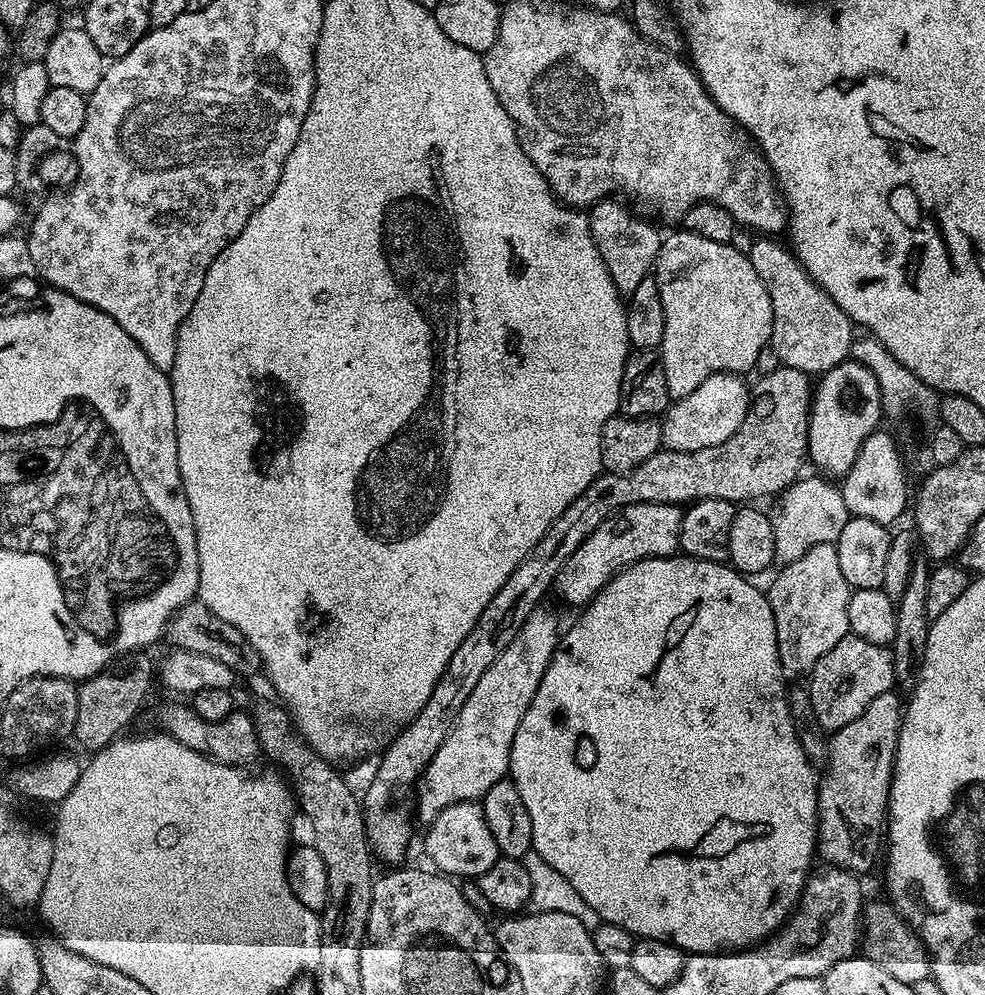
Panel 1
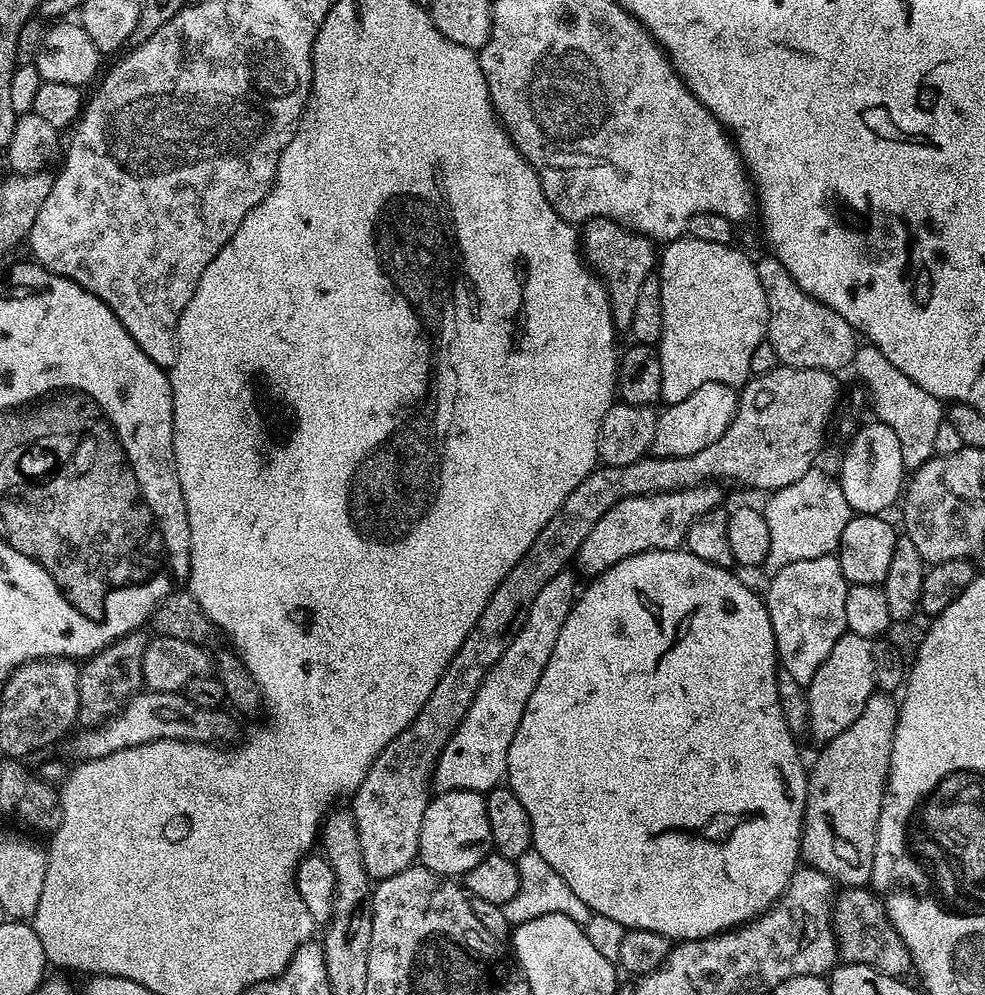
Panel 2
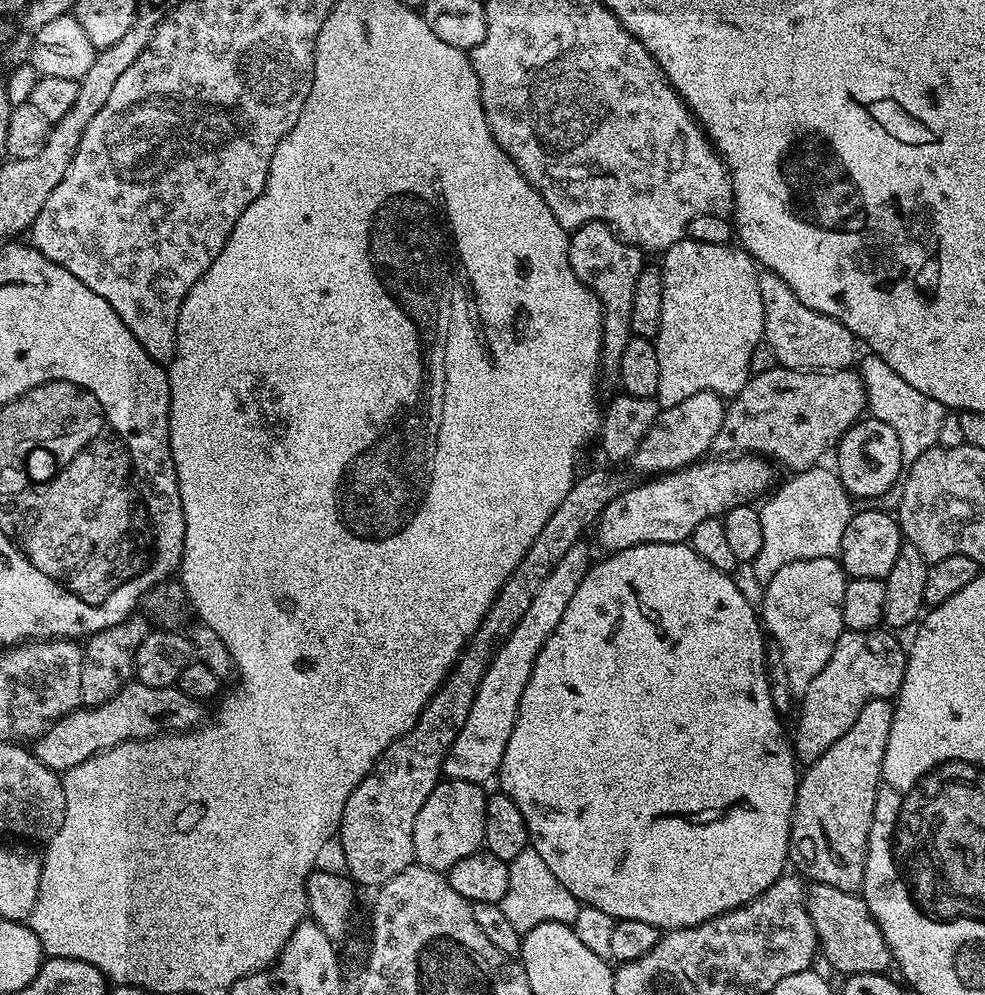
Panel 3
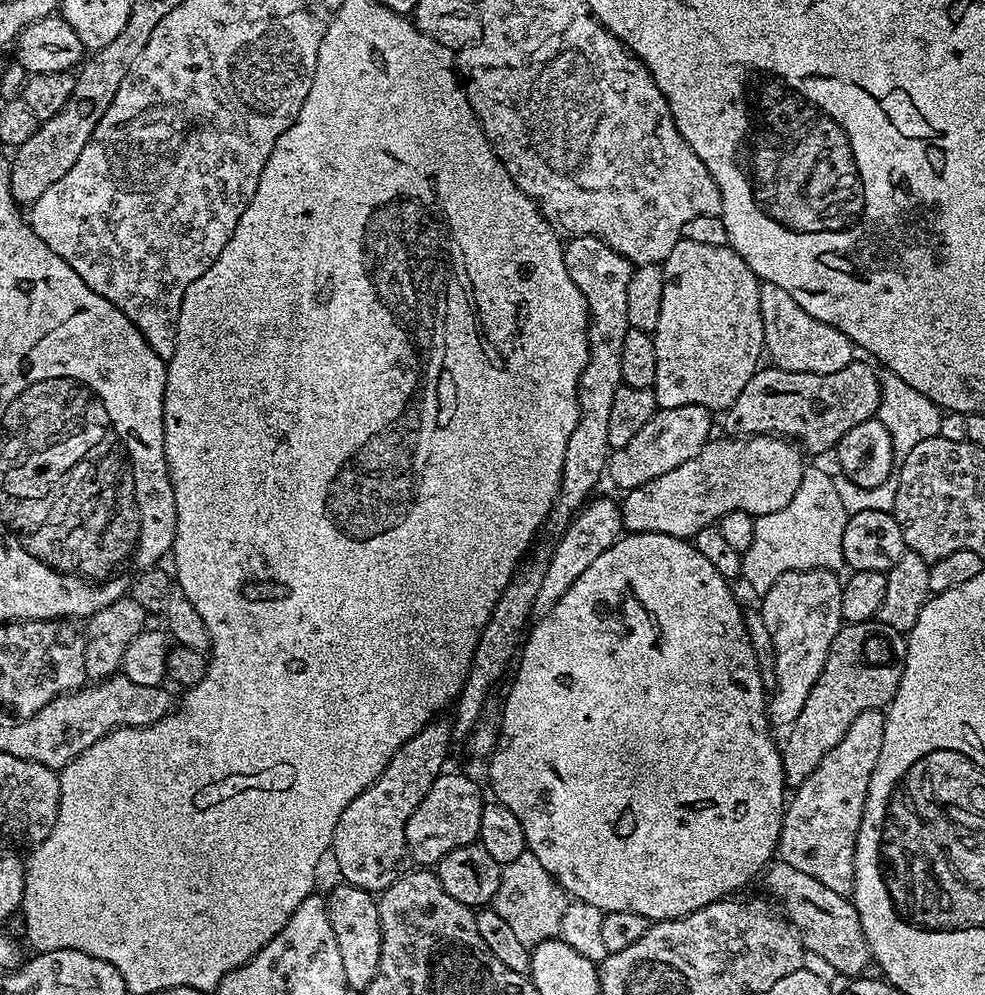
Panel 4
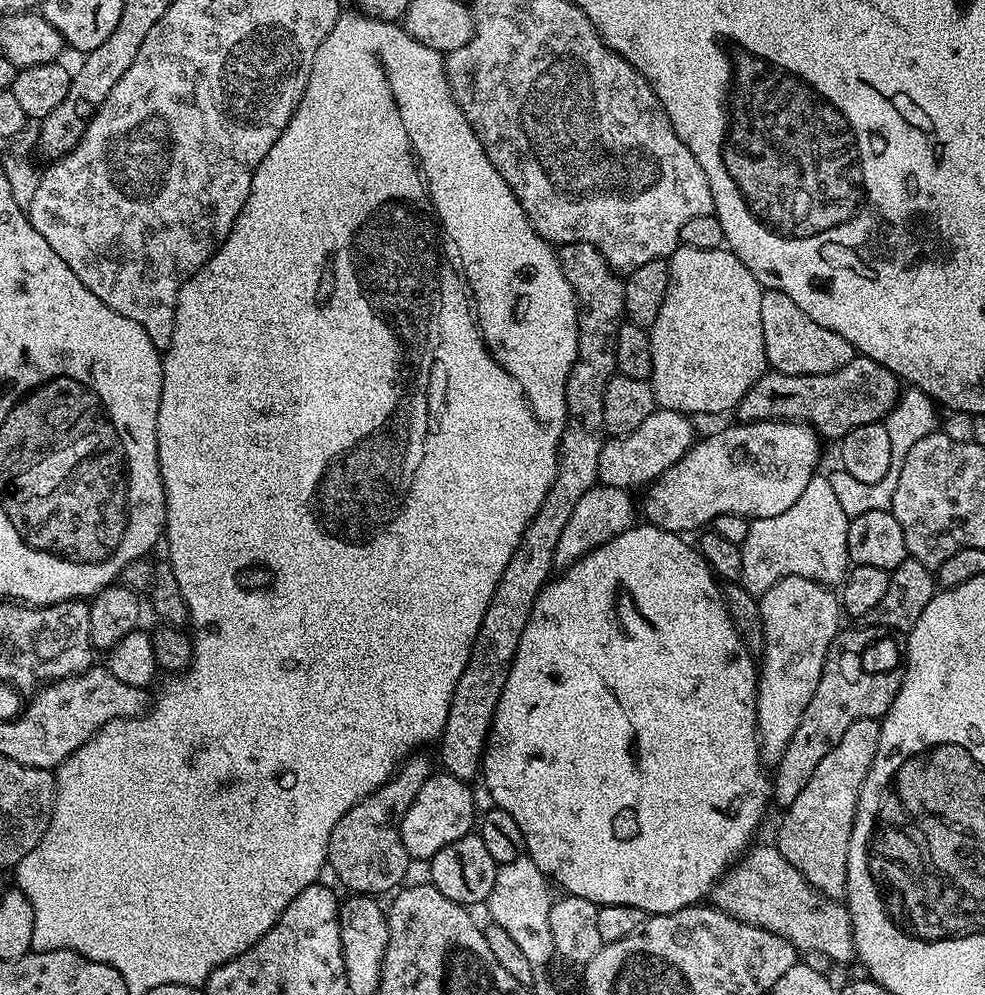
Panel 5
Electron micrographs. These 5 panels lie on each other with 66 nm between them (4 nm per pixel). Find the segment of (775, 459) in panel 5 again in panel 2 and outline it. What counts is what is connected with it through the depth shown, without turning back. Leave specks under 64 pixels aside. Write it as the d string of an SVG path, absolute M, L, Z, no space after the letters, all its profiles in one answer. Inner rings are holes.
M709 482L700 484L697 488L683 488L677 492L659 492L649 496L626 498L622 502L610 506L610 510L606 510L606 514L602 514L602 518L598 518L598 526L594 526L594 530L590 530L586 542L582 542L578 553L578 565L580 564L581 568L579 568L579 571L581 573L584 571L585 577L595 578L601 572L610 570L610 566L622 562L622 558L630 558L634 554L642 554L650 550L680 548L688 539L688 531L694 522L694 518L706 514L710 509L721 503L720 492L716 488L719 487L715 483Z

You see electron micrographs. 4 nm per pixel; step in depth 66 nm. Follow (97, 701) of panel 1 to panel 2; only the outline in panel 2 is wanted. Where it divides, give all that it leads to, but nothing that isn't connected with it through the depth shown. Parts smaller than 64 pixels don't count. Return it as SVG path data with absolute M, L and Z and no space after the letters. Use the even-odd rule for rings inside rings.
M137 630L118 638L101 652L89 656L79 665L78 702L80 703L79 723L84 726L105 724L115 716L124 703L141 691L144 675L142 674L142 654L146 654L149 633Z

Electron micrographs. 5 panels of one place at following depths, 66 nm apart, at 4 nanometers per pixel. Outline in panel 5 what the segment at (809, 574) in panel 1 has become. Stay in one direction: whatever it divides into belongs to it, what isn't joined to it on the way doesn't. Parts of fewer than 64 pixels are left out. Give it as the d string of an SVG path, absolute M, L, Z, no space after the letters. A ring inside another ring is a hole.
M787 576L759 597L762 610L764 650L758 664L756 682L756 730L760 737L760 755L775 766L782 758L814 690L822 678L822 666L832 645L832 639L841 631L842 609L837 593L831 587L810 578Z

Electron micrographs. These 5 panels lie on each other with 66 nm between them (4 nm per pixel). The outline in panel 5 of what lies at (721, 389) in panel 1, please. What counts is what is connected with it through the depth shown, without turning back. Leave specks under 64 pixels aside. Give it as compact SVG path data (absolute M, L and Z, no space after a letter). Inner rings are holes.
M657 407L655 412L630 434L619 438L605 439L602 446L602 458L598 458L598 481L606 488L643 489L653 483L674 462L678 462L694 443L692 424L683 412Z

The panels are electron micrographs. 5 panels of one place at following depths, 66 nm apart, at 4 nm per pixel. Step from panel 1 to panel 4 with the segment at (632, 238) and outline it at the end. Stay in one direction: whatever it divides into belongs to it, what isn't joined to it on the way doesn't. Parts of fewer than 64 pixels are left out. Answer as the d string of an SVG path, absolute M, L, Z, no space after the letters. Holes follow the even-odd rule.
M574 236L564 244L566 271L574 286L582 290L588 307L588 361L582 378L578 378L578 426L566 442L566 458L562 462L560 489L556 505L544 519L543 535L558 538L570 526L578 509L593 495L592 492L605 475L610 449L610 406L614 394L622 387L622 342L628 333L626 318L626 290L630 286L633 265L625 256L606 246L593 236ZM592 492L592 493L591 493Z

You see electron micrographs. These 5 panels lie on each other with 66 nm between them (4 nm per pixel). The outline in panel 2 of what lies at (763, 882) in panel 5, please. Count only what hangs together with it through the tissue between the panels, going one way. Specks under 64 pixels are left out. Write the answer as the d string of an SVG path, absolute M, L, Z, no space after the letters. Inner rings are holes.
M867 887L844 888L835 897L832 909L832 928L836 932L836 951L846 964L870 966L887 976L907 977L912 968L912 959L906 950L906 942L894 930L884 909L884 902Z

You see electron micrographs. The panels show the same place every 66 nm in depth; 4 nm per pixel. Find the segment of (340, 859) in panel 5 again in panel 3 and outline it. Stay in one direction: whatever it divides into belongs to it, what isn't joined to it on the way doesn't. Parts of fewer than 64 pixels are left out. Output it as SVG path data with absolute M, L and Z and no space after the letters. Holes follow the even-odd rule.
M596 468L579 477L576 483L562 498L558 510L550 514L550 522L542 526L542 534L534 538L534 546L526 550L522 562L510 574L510 578L501 586L500 593L494 598L490 610L482 618L478 630L460 651L460 659L452 667L448 677L440 684L440 689L432 695L422 710L420 719L406 734L399 736L376 759L368 777L349 794L344 803L342 818L338 829L338 841L344 851L344 864L347 875L357 885L375 889L390 882L394 874L412 867L414 863L414 818L422 810L422 802L430 798L434 786L440 783L444 771L444 759L448 756L458 730L470 714L474 694L478 690L484 671L498 642L509 636L514 626L522 622L522 614L530 606L538 586L554 570L554 566L570 550L570 546L581 543L584 531L591 529L600 519L600 512L618 498L630 486L630 480L624 472L615 472L612 468Z

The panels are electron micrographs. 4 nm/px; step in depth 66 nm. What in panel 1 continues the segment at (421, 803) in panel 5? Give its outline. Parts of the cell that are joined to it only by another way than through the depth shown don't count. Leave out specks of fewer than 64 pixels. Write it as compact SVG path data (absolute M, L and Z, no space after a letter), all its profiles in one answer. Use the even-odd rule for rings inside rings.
M477 801L458 802L446 810L442 810L438 814L438 818L430 821L427 828L428 833L425 834L424 843L422 843L424 855L429 861L432 859L431 867L435 871L449 878L461 878L460 876L478 878L482 874L486 874L486 870L490 870L490 866L494 866L494 862L501 857L498 846L494 842L494 834L490 834L490 826L486 826L484 809Z

